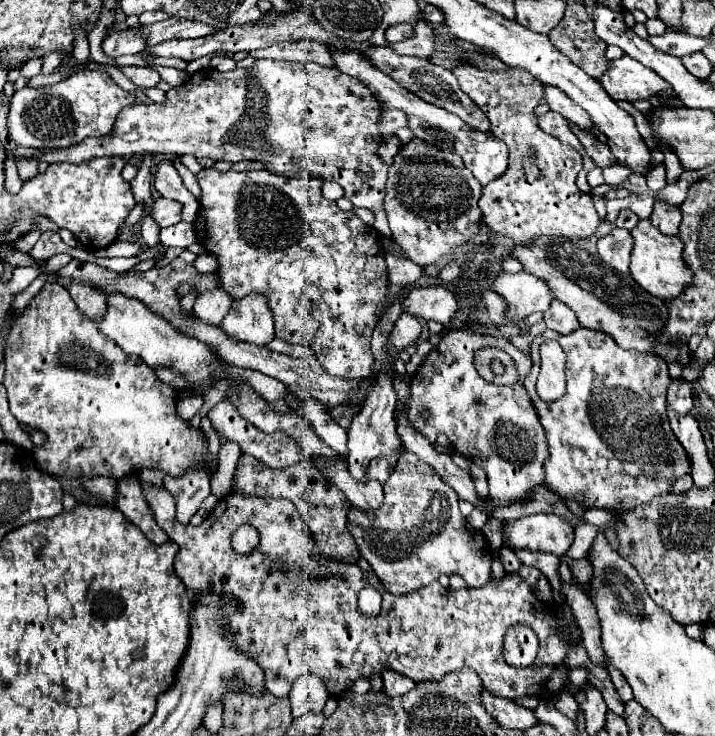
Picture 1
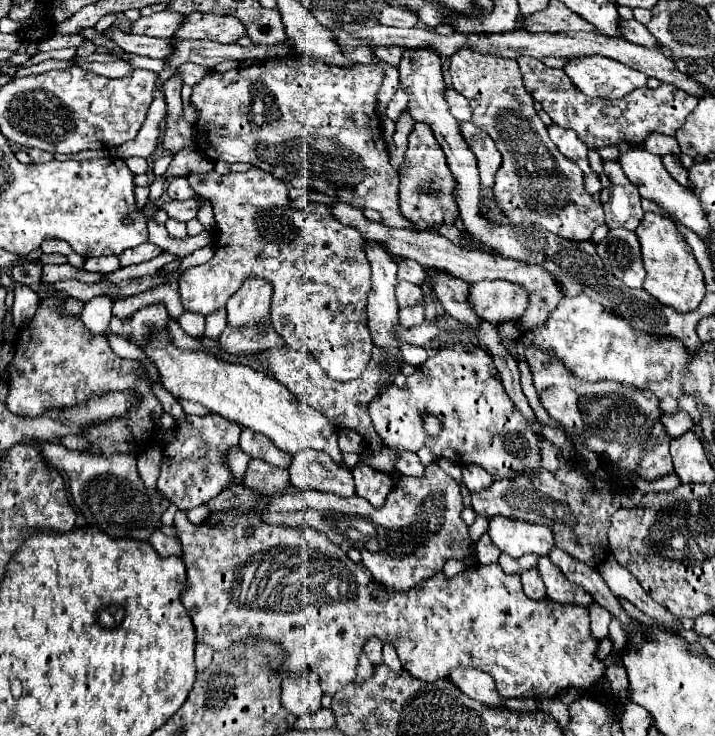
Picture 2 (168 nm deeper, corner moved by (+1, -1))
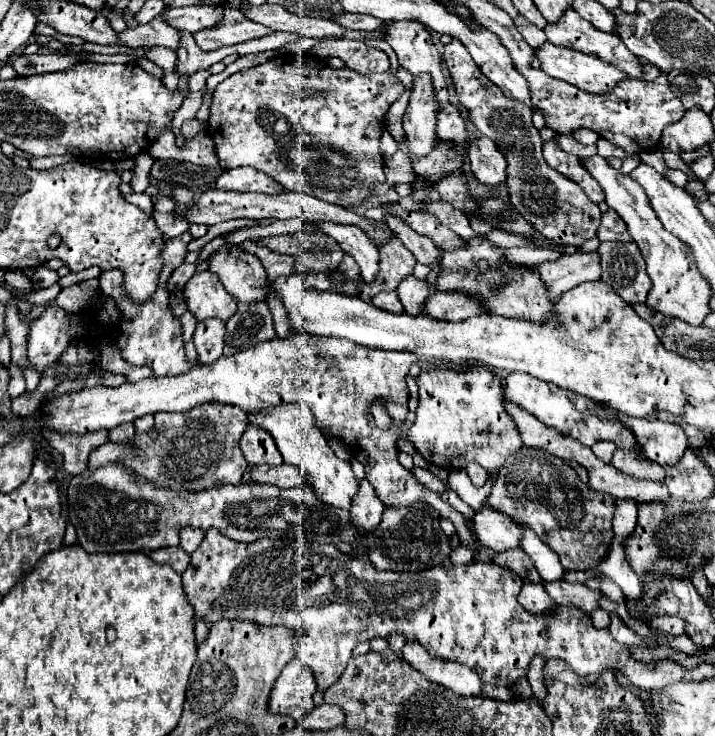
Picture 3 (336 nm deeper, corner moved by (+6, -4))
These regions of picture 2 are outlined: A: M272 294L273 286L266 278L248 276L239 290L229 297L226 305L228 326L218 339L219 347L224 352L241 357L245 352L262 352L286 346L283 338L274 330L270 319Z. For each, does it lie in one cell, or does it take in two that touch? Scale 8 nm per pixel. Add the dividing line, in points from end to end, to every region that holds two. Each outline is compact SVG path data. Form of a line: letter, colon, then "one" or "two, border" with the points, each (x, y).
A: two, border (269, 317), (265, 317), (256, 324), (228, 325)

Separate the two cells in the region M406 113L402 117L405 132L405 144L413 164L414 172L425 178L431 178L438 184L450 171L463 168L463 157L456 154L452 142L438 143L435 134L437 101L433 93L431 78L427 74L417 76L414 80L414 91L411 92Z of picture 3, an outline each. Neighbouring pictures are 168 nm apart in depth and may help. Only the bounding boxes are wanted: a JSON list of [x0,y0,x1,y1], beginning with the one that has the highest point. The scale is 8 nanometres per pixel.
[[402,74,438,157],[410,142,463,184]]

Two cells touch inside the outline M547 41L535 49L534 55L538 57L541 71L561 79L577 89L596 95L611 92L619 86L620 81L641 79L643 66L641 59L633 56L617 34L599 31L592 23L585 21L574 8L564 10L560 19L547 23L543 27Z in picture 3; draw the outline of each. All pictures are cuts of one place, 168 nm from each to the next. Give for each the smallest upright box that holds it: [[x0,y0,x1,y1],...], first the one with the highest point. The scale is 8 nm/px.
[[543,8,643,79],[534,40,628,95]]

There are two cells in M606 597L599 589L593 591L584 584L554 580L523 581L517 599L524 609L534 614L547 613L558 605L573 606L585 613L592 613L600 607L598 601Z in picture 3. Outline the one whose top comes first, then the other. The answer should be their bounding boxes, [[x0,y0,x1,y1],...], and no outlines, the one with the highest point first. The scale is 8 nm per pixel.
[[543,580,607,613],[517,581,555,614]]

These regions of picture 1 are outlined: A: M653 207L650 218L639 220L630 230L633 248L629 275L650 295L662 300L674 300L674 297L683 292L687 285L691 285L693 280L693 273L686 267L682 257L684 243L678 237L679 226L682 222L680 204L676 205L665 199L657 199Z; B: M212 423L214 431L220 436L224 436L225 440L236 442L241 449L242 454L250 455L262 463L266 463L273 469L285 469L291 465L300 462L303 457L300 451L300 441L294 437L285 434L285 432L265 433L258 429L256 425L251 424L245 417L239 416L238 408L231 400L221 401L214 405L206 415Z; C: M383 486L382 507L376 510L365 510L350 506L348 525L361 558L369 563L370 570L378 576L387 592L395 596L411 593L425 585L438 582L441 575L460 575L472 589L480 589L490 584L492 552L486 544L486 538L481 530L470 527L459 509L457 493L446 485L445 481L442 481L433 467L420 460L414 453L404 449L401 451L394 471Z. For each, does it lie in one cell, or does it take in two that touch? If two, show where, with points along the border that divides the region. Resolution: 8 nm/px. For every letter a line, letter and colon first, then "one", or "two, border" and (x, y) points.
A: two, border (650, 218), (649, 220), (661, 232), (677, 236)
B: one
C: one

